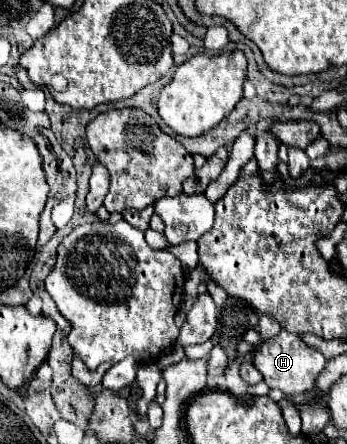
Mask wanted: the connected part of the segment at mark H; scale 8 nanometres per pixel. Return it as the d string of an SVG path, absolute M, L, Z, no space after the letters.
M282 330L280 336L276 336L274 340L262 342L260 348L256 348L252 362L264 376L268 388L278 388L286 396L296 396L312 390L320 370L324 368L324 356L318 350L304 344L298 334L290 334L286 330Z

